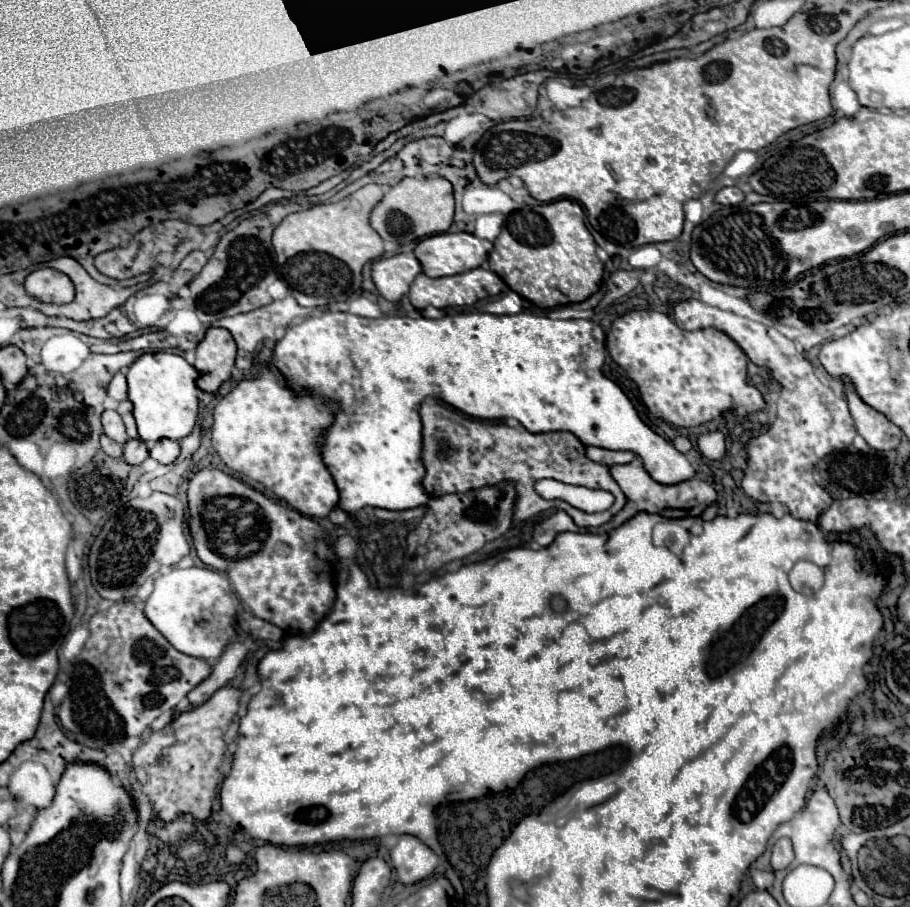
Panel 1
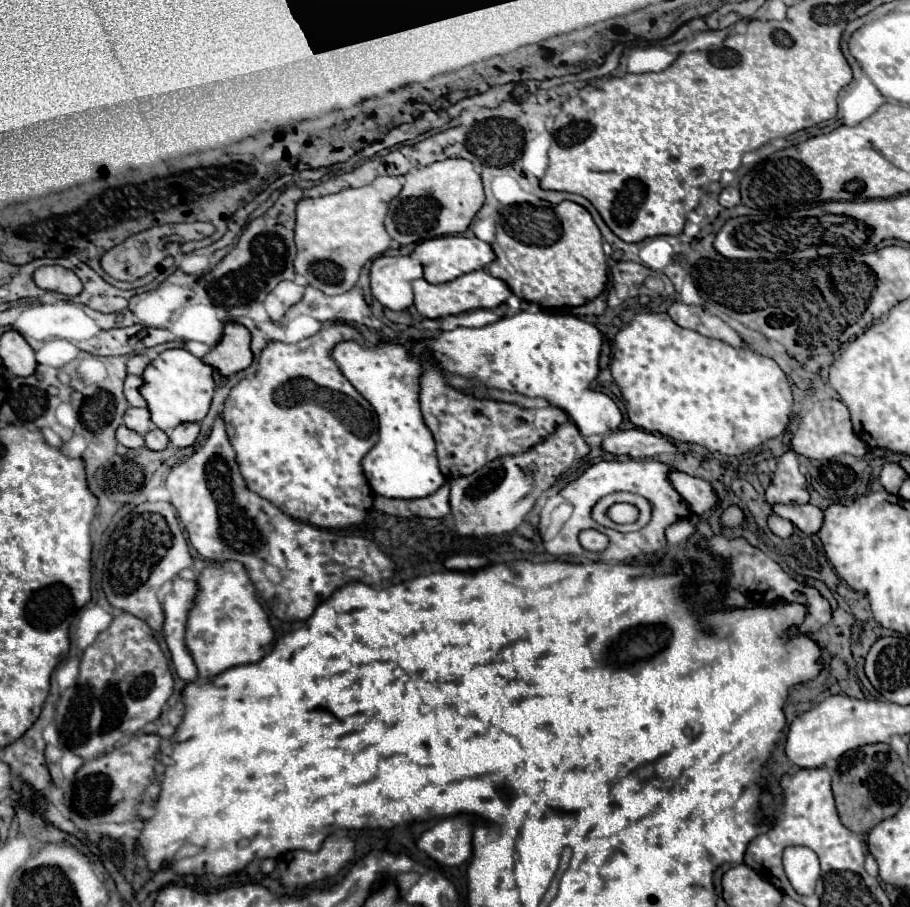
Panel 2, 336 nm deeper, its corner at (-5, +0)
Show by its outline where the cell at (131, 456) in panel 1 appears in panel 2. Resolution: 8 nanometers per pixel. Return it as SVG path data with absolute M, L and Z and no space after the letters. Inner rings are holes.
M153 428L151 432L145 434L145 444L147 444L147 448L151 448L151 450L163 450L163 448L169 444L169 438L167 438L167 434L165 434L163 430Z

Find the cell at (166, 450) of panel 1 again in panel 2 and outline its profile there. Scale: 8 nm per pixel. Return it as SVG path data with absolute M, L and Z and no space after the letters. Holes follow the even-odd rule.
M179 424L169 434L169 440L171 440L173 446L185 448L185 446L191 446L197 440L197 434L199 434L199 424Z

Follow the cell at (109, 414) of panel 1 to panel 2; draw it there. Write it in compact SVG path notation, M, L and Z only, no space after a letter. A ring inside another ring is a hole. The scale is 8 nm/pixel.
M129 408L125 412L123 424L139 434L147 434L153 428L153 422L149 418L149 410L147 408Z

